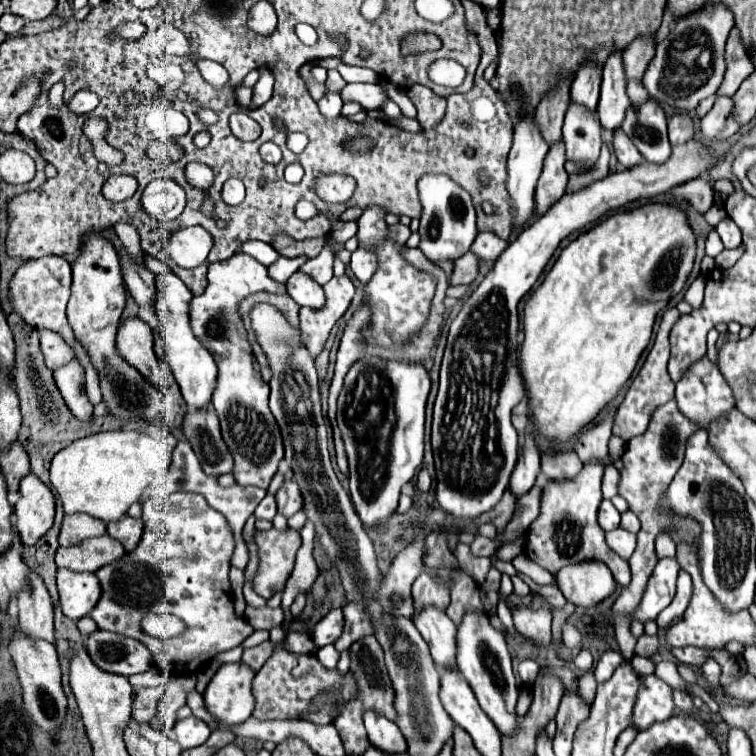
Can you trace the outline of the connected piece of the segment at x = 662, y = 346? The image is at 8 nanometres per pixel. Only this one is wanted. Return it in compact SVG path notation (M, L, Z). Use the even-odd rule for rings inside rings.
M668 308L664 312L662 322L660 322L660 328L658 328L658 334L656 334L656 340L654 340L654 348L648 352L646 362L642 364L638 376L632 380L626 398L620 404L618 412L616 412L616 420L614 420L612 432L616 436L620 436L622 440L626 440L626 442L630 438L634 438L634 436L640 436L646 430L646 426L650 422L650 416L652 416L652 412L654 412L656 406L666 404L668 400L674 398L674 382L668 376L666 364L668 364L668 358L670 358L670 342L668 342L668 336L670 336L672 326L678 322L678 318L680 318L680 312L676 308Z

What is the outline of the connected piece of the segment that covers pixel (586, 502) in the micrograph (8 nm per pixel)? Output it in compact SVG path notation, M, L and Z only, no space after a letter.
M612 458L608 462L590 460L582 466L580 474L574 476L572 480L564 480L564 482L548 480L544 484L542 512L528 528L526 550L528 550L528 556L544 570L548 570L552 576L556 576L560 568L578 560L602 560L612 570L616 582L622 588L626 588L630 584L630 566L626 560L622 560L618 554L614 554L608 548L608 544L604 542L604 530L596 520L596 512L602 502L600 482L602 482L604 468L608 464L612 464Z

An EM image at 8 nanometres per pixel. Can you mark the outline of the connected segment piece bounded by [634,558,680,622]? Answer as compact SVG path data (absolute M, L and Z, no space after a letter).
M662 558L656 564L648 580L648 588L642 596L642 602L634 612L634 620L642 620L642 622L656 620L656 616L672 602L676 594L678 572L680 572L680 566L676 558Z

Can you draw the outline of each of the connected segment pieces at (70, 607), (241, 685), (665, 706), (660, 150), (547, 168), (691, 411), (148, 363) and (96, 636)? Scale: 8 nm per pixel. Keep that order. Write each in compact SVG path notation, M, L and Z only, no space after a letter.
M60 568L56 580L58 580L62 612L68 618L80 620L88 616L90 610L98 604L102 588L100 588L96 574L70 572L66 568Z
M244 662L222 664L204 692L206 708L224 726L244 722L254 710L252 680L256 672Z
M642 676L632 724L638 730L646 730L656 720L666 720L672 714L674 714L672 688L656 676Z
M648 98L638 108L630 104L630 114L626 114L626 122L622 122L622 130L644 160L662 164L670 158L672 146L666 132L666 114L656 100Z
M562 142L558 146L550 146L546 158L544 158L544 170L540 174L538 186L536 186L536 210L538 214L546 214L548 208L562 198L566 184L568 184L568 174L564 170L566 162L566 150Z
M706 356L702 360L698 360L684 374L684 378L676 384L676 398L674 400L678 404L678 410L682 410L682 414L700 428L710 428L712 422L720 420L722 416L726 416L726 412L736 408L734 394L732 394L730 386L724 382L724 376L720 374L718 366L714 366Z
M130 318L118 328L118 352L120 356L134 366L146 380L150 380L152 386L158 390L164 390L166 374L154 354L152 348L152 332L150 326L140 318Z
M106 630L94 632L88 638L86 648L98 668L126 678L146 672L154 664L150 650L146 650L142 642Z

